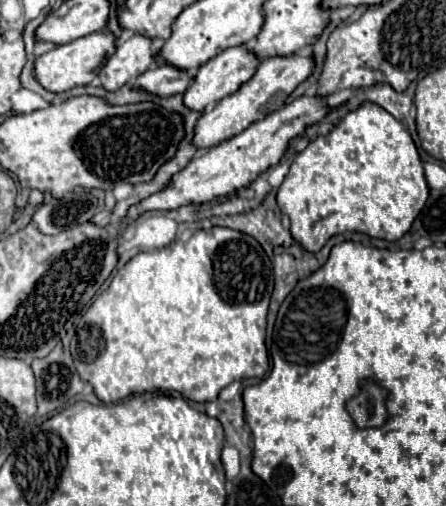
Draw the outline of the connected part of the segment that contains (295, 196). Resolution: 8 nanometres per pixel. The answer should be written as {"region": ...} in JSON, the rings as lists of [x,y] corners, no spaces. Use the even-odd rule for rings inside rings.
{"region":[[[363,102],[357,110],[347,112],[329,134],[319,134],[297,154],[289,174],[277,190],[277,204],[291,220],[293,238],[309,252],[319,252],[323,244],[341,232],[363,232],[373,238],[399,240],[413,224],[429,196],[423,164],[409,130],[387,110],[373,102]]]}

